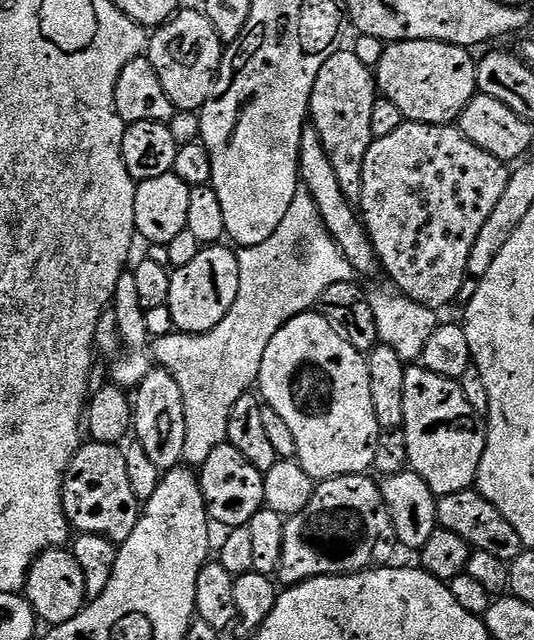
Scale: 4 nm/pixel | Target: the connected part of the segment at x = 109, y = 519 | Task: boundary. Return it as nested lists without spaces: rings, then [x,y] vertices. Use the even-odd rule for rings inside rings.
[[[82,444],[65,472],[65,482],[61,484],[61,506],[70,526],[78,534],[94,533],[114,543],[128,539],[143,516],[143,505],[137,500],[135,491],[131,491],[127,463],[117,445]]]

